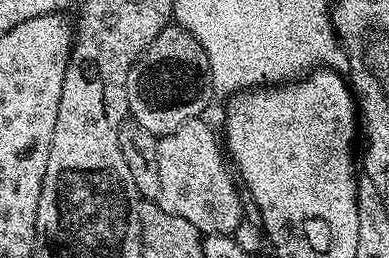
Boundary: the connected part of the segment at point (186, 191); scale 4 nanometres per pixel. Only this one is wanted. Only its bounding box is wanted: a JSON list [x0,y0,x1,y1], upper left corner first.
[157,117,245,236]

